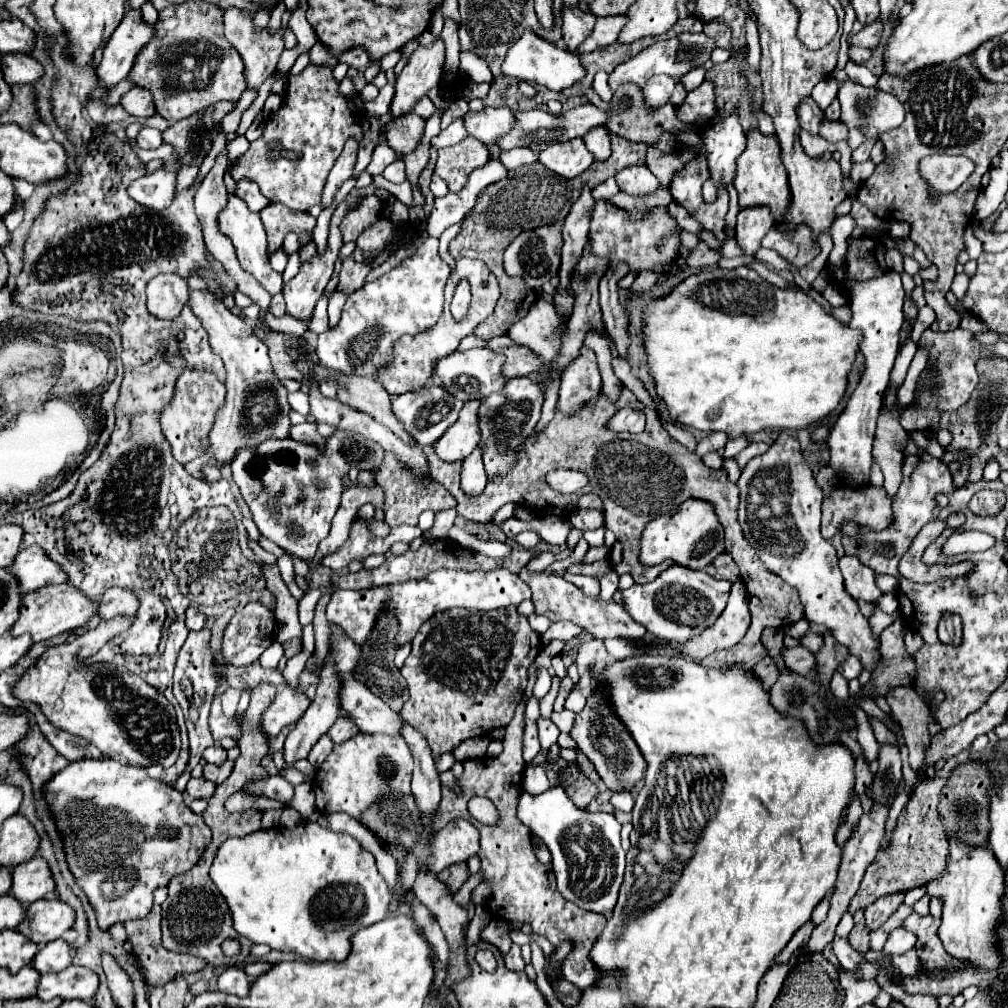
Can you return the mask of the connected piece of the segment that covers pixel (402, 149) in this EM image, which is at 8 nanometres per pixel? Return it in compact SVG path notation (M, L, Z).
M414 112L390 118L386 122L386 132L384 132L388 146L400 154L410 154L418 146L424 134L424 124L426 120L416 116Z

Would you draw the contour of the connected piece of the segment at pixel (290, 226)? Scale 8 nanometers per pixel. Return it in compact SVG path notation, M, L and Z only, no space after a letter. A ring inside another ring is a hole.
M270 202L266 210L260 212L266 236L268 236L268 256L282 248L282 242L288 232L304 234L312 232L316 226L316 218L308 212L294 212L280 202Z

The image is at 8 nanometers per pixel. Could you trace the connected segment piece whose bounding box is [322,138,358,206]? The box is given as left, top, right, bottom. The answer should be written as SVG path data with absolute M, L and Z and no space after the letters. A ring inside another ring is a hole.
M348 138L344 144L344 150L340 152L340 156L336 158L336 164L328 176L324 194L322 194L322 204L330 206L334 200L336 190L342 186L344 180L348 180L352 176L354 164L356 164L356 152L358 152L358 140L356 138Z

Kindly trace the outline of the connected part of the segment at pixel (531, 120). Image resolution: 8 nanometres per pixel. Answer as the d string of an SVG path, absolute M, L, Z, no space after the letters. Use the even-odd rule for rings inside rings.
M584 104L584 106L578 106L578 108L572 108L564 114L550 114L550 112L544 112L544 110L530 110L530 112L514 112L514 124L512 128L508 130L508 134L502 134L498 140L496 140L496 146L500 150L512 150L512 148L520 148L520 146L526 146L526 148L536 148L538 150L544 150L548 144L552 142L564 142L564 140L570 140L570 138L578 138L582 134L586 134L586 130L590 130L590 126L598 126L598 122L606 124L610 112L606 110L600 110L596 108L594 104Z

